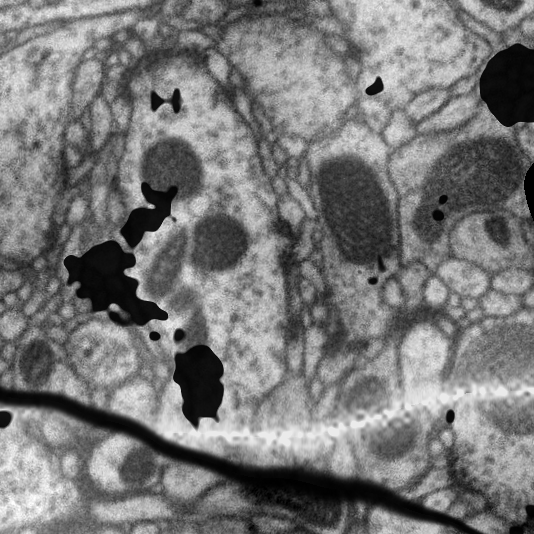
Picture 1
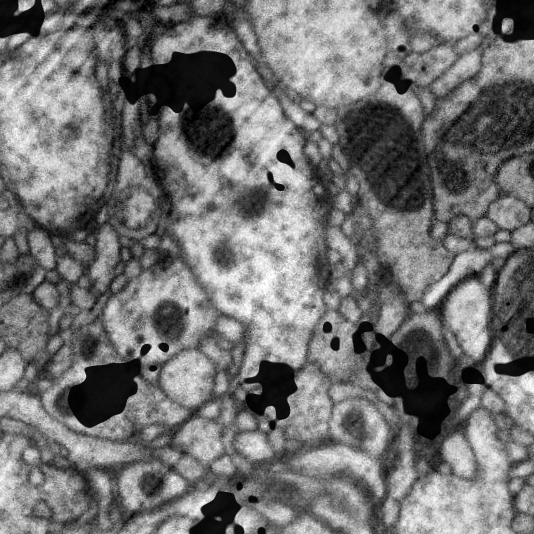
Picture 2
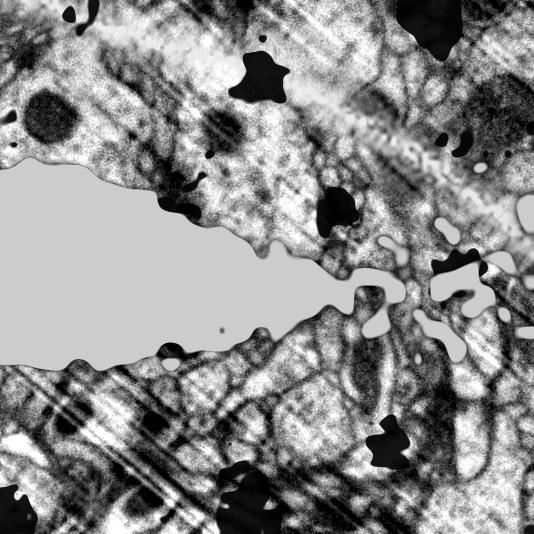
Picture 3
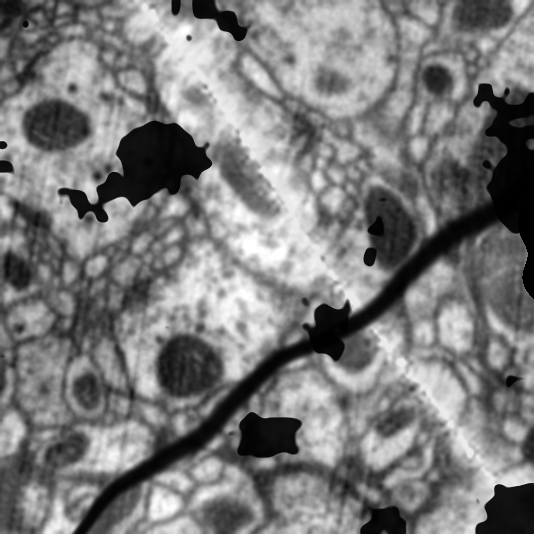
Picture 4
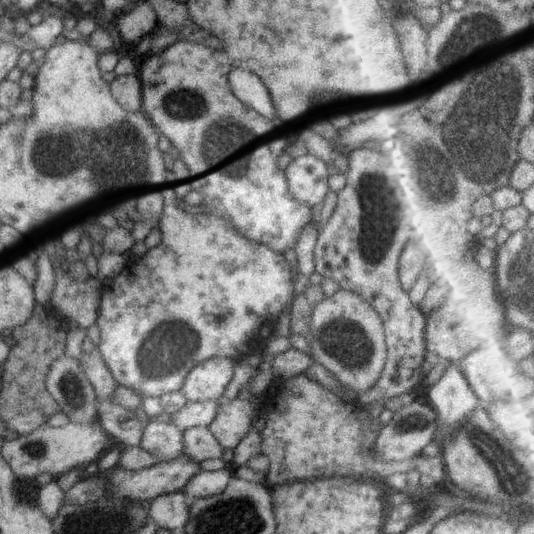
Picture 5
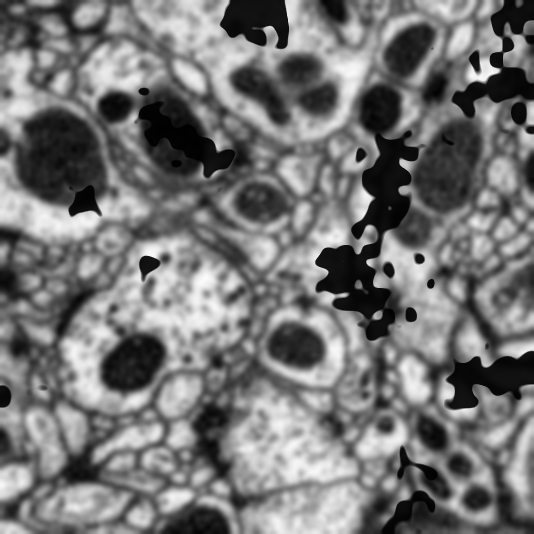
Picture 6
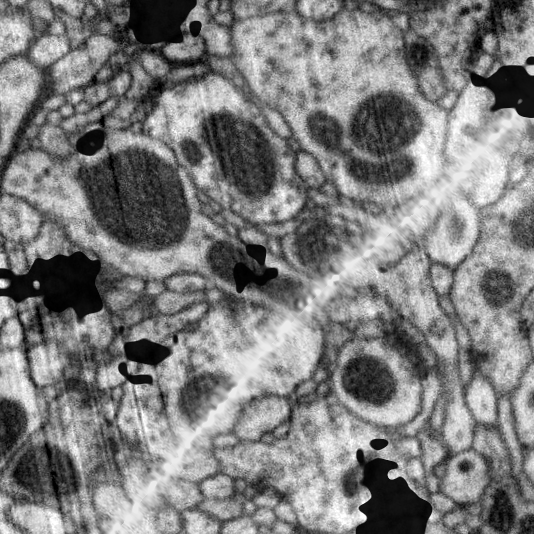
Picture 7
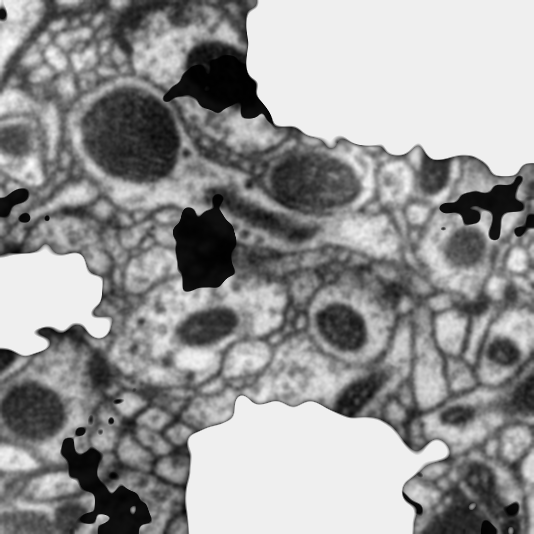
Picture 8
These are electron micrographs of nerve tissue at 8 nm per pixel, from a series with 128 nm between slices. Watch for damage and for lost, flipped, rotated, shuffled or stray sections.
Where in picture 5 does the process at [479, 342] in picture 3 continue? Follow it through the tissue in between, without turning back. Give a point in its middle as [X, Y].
[483, 369]

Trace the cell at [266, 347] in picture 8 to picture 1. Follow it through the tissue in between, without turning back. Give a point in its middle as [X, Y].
[130, 411]

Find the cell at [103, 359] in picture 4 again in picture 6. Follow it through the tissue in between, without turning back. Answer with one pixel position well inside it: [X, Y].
[74, 424]

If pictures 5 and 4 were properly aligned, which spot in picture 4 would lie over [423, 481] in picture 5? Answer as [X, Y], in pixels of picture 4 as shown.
[422, 478]

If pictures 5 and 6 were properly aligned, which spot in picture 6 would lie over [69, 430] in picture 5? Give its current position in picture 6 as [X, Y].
[33, 448]

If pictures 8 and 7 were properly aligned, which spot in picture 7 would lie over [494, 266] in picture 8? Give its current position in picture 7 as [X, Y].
[519, 313]

